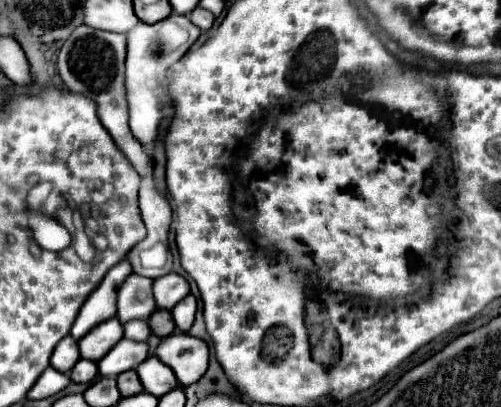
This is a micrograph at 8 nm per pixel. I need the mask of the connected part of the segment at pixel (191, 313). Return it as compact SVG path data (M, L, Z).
M193 294L185 296L173 310L173 320L175 320L175 326L181 330L181 332L189 332L189 328L193 326L193 320L195 320L195 298Z

